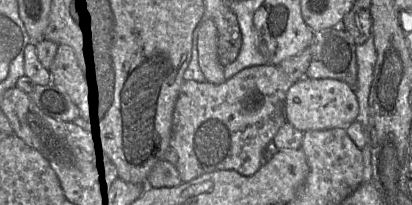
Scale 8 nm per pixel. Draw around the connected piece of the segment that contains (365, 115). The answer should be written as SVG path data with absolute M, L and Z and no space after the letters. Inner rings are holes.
M370 36L363 44L356 45L355 53L357 59L357 84L354 92L358 101L356 121L363 126L365 133L369 120L370 87L377 59L373 37Z

